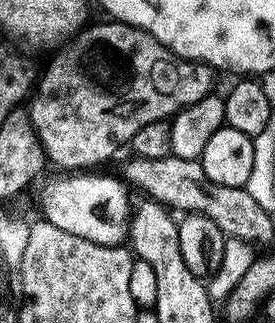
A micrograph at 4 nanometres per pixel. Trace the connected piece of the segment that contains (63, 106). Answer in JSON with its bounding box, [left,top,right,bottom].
[29,22,217,170]

